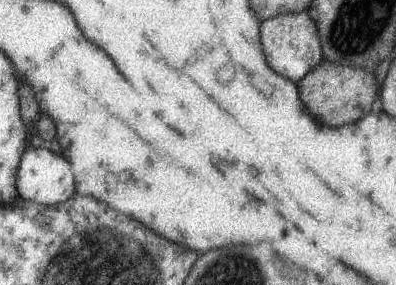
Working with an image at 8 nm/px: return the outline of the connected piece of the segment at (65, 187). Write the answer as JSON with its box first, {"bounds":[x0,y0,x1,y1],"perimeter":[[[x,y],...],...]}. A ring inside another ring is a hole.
{"bounds":[16,146,73,205],"perimeter":[[[47,146],[38,149],[29,148],[21,153],[21,158],[16,172],[17,194],[24,201],[36,202],[37,205],[57,205],[66,201],[73,194],[73,174],[71,166],[65,158],[57,156],[47,150]]]}

